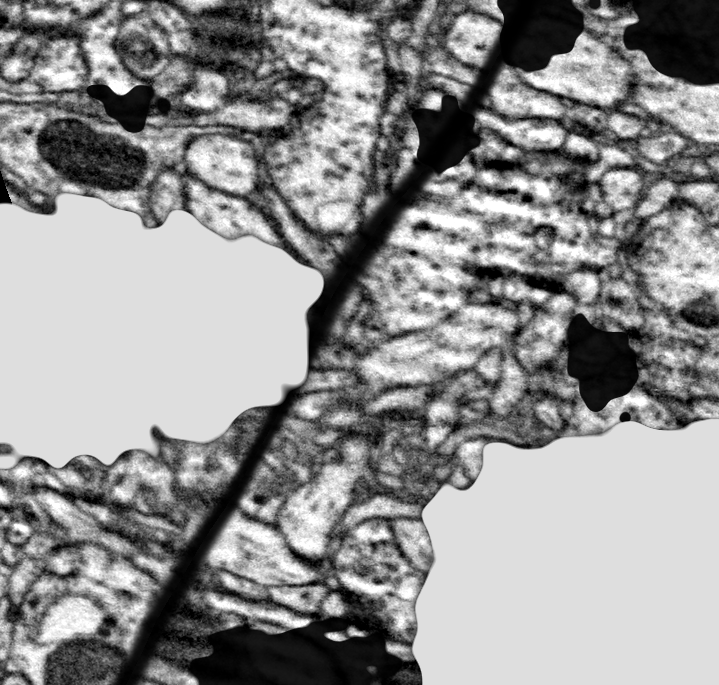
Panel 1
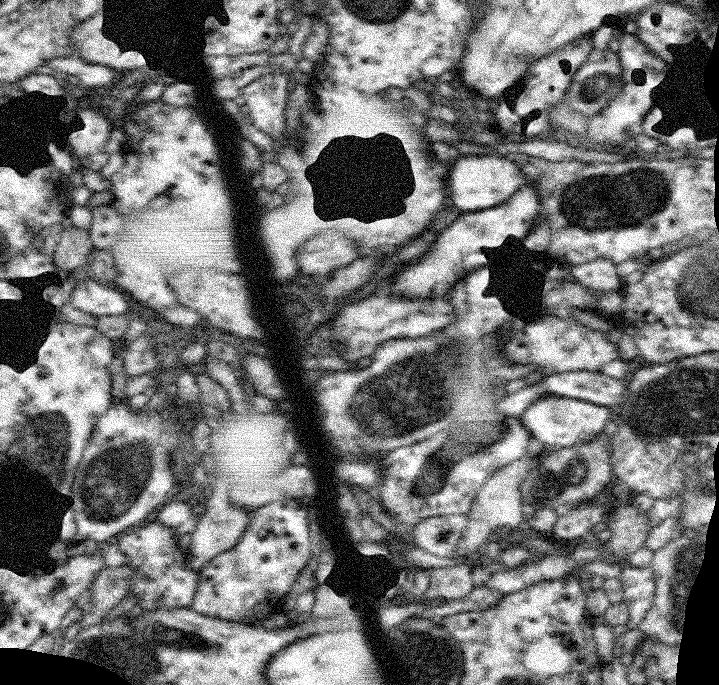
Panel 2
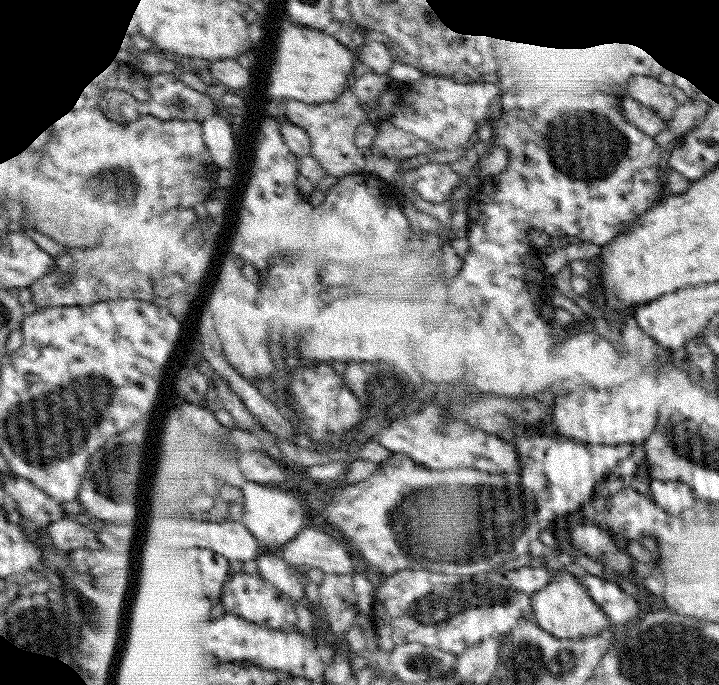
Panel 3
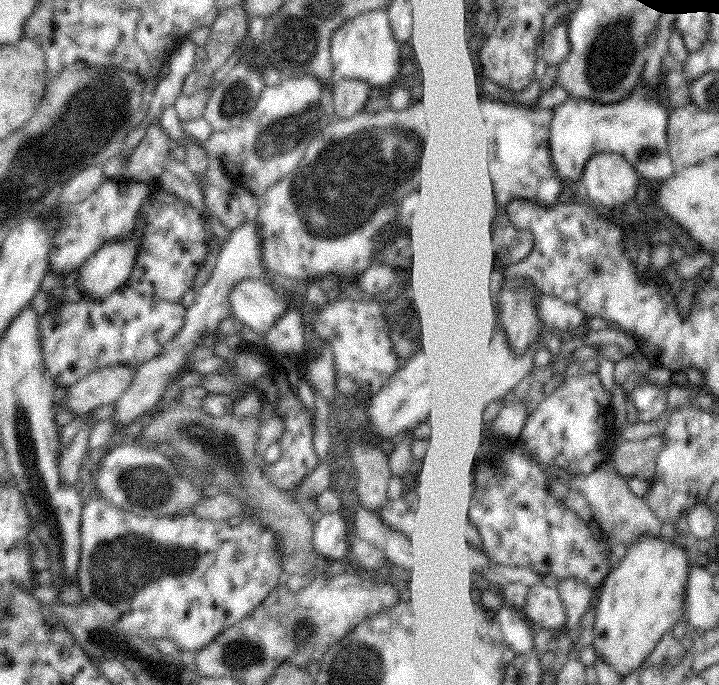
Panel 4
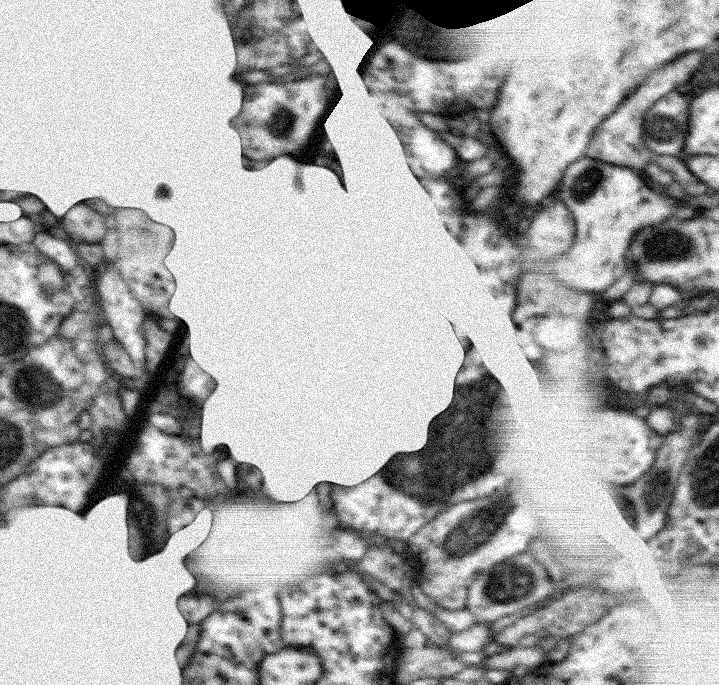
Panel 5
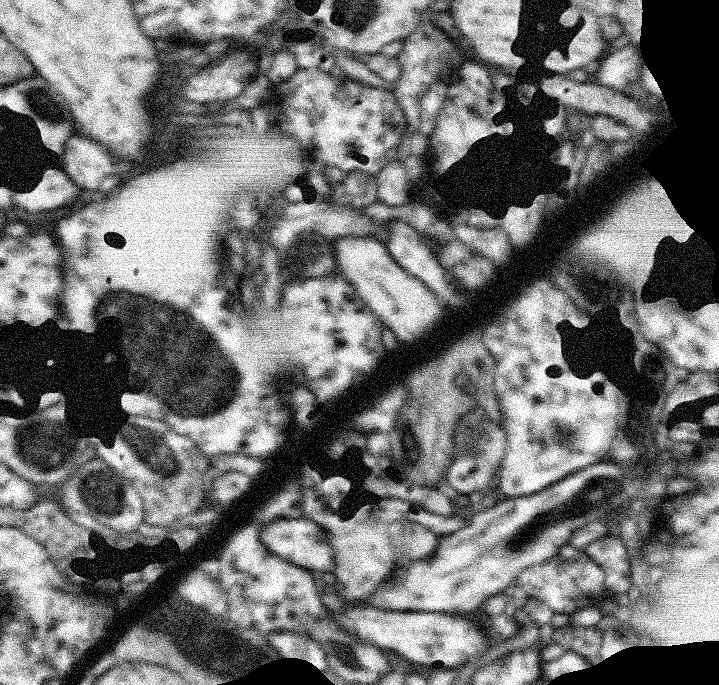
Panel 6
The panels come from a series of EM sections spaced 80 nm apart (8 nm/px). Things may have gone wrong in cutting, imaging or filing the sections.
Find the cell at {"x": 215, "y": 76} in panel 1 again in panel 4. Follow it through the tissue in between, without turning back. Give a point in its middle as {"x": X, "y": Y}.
{"x": 690, "y": 133}

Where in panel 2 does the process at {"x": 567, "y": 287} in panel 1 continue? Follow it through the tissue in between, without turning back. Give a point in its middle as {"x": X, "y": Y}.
{"x": 107, "y": 229}

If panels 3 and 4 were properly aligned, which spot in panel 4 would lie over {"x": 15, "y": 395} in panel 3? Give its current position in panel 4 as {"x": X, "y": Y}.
{"x": 129, "y": 609}

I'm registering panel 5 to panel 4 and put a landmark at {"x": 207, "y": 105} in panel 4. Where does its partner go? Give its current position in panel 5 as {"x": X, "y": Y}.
{"x": 487, "y": 619}

